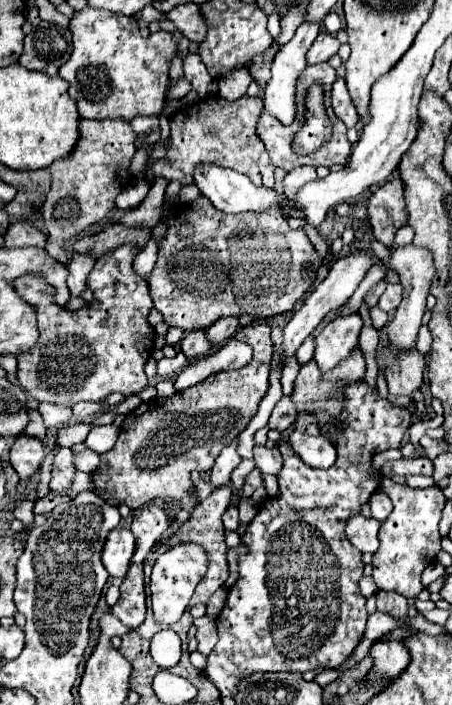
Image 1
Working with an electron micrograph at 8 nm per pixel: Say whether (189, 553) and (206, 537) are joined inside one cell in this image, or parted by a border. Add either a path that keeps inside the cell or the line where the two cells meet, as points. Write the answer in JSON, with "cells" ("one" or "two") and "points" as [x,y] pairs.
{"cells":"two","points":[[187,541],[200,545],[208,557],[207,572],[196,586],[189,607]]}

